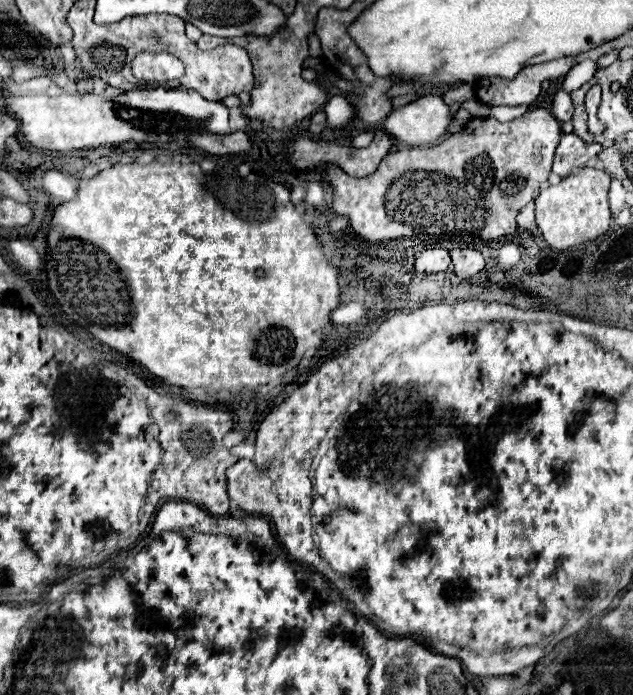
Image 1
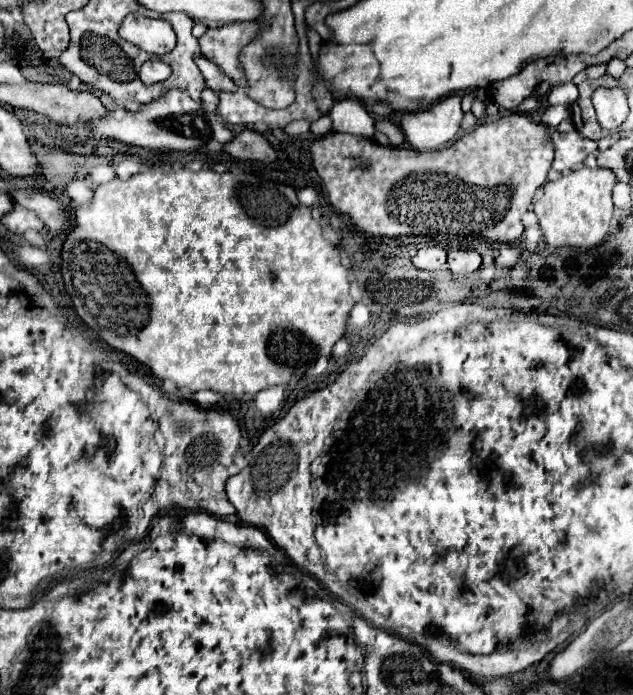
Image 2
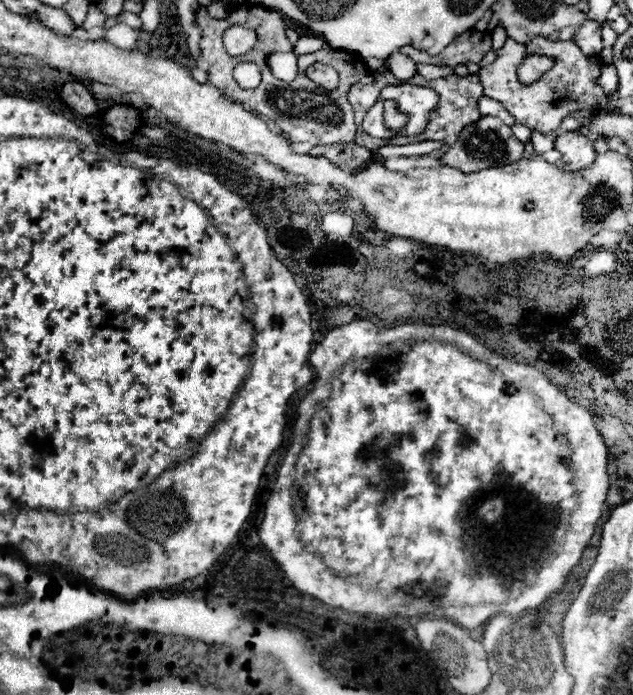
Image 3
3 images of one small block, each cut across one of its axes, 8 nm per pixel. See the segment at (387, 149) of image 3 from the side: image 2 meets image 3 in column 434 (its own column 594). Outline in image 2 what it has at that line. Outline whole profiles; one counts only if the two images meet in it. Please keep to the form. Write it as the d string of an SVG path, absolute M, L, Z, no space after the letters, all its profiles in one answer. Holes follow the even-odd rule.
M572 130L572 132L550 132L548 138L550 138L550 144L552 144L554 154L556 154L552 168L560 170L560 172L572 170L574 166L582 164L590 152L598 150L598 144L594 140L584 138L576 130Z

